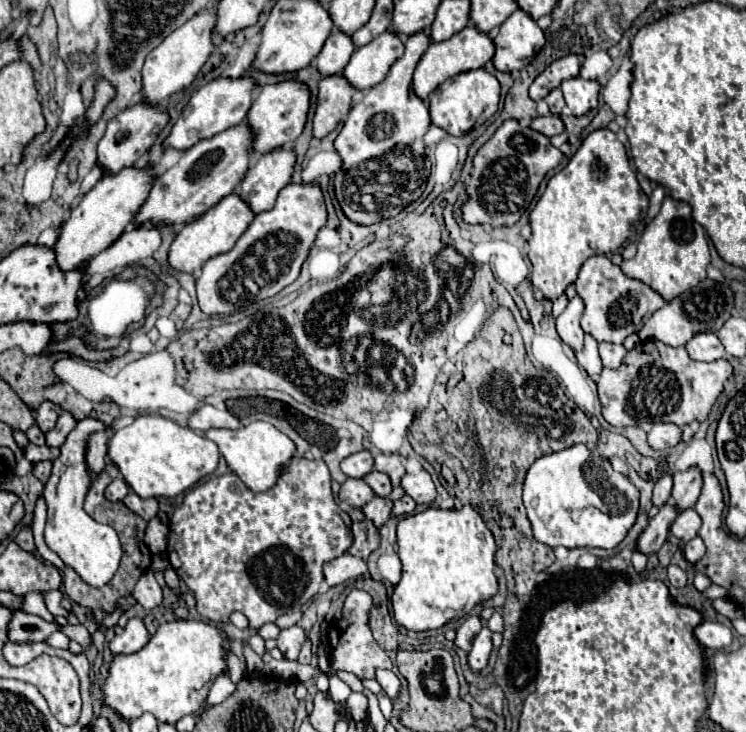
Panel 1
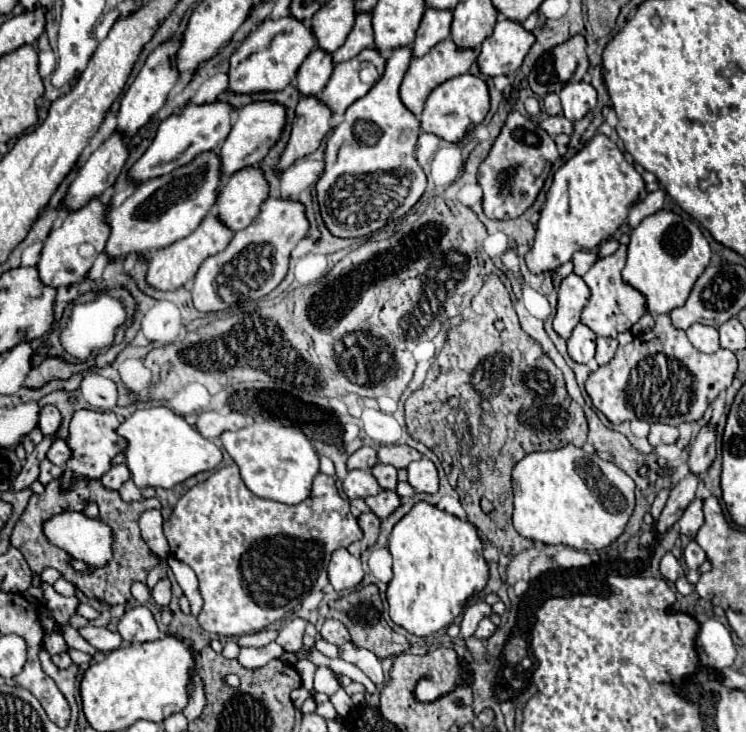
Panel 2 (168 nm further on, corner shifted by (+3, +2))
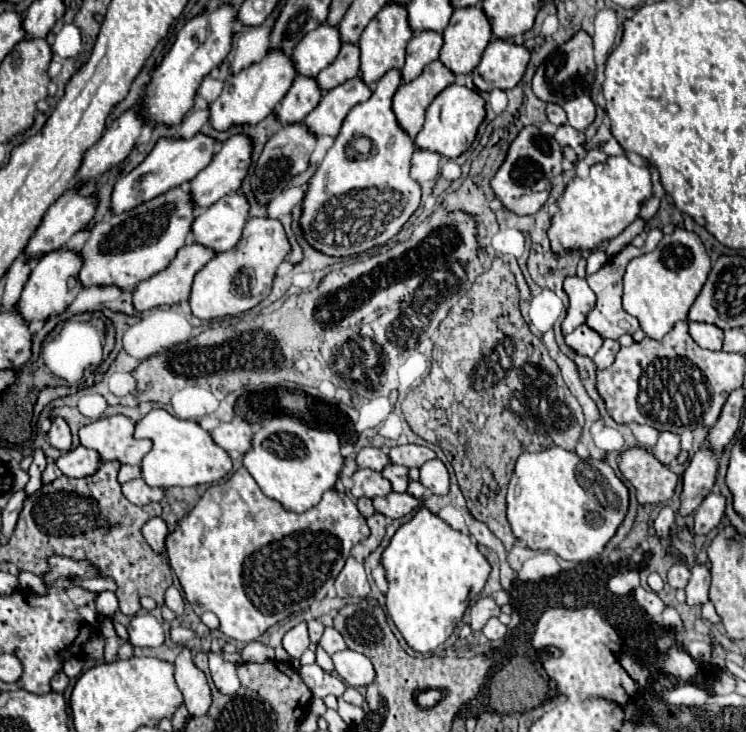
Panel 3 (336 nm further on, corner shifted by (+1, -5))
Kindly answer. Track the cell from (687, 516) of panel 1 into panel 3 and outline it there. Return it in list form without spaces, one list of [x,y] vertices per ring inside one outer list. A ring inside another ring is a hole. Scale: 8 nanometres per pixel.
[[[708,494],[698,506],[698,510],[694,512],[692,532],[696,536],[706,536],[710,530],[720,526],[724,516],[724,506],[726,506],[726,500],[720,494]]]

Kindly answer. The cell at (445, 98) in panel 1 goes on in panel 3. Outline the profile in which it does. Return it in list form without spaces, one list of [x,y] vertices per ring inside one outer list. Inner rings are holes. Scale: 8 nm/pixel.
[[[450,84],[428,106],[426,122],[424,122],[422,130],[418,132],[418,136],[414,138],[414,144],[418,148],[432,150],[432,152],[438,152],[438,154],[448,156],[448,158],[458,158],[474,142],[478,126],[482,124],[484,116],[486,116],[484,98],[476,90],[470,90],[470,88],[460,86],[460,84]]]

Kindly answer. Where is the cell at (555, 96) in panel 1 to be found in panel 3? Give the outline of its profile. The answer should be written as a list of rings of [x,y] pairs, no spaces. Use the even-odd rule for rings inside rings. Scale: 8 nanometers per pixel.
[[[548,104],[546,106],[546,114],[548,114],[548,120],[556,126],[562,126],[566,124],[566,112],[558,106],[558,104]]]

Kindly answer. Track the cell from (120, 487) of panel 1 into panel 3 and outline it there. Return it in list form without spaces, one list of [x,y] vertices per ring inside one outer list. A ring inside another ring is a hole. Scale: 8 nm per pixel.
[[[124,464],[120,468],[120,472],[118,472],[118,482],[124,484],[124,482],[130,482],[134,478],[140,478],[140,466],[128,466],[128,464]]]

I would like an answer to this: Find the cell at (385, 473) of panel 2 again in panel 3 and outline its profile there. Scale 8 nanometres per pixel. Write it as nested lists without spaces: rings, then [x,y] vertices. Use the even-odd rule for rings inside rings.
[[[388,464],[382,470],[382,476],[386,480],[390,480],[394,492],[406,492],[406,486],[408,486],[408,468],[402,468],[402,466],[396,466],[396,464]]]

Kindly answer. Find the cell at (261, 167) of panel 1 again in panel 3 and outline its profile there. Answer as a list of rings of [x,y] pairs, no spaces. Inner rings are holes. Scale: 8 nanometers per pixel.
[[[240,190],[220,198],[216,204],[198,212],[192,224],[194,240],[206,244],[208,248],[214,248],[216,252],[234,248],[248,220],[248,210],[250,204]]]

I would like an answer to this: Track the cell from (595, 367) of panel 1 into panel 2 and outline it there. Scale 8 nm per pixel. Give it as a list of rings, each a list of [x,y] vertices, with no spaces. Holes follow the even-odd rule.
[[[578,323],[570,335],[568,343],[568,355],[576,363],[590,363],[594,359],[596,351],[596,335],[592,329],[588,329],[584,323]]]

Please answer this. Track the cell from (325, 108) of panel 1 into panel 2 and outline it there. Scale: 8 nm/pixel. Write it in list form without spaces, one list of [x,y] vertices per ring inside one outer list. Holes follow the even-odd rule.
[[[302,97],[296,105],[296,115],[292,123],[290,139],[280,155],[280,161],[276,165],[276,171],[284,171],[290,167],[296,159],[302,159],[310,153],[314,153],[322,141],[322,137],[328,133],[330,123],[330,109],[322,105],[316,97]]]

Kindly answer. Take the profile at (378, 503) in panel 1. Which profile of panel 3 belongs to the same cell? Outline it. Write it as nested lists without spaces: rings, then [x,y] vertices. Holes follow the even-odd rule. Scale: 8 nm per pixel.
[[[390,492],[388,496],[384,498],[374,498],[372,500],[376,512],[388,516],[388,518],[402,518],[406,514],[410,514],[412,510],[416,510],[420,506],[420,500],[416,500],[414,496],[410,494],[396,494],[396,492]]]

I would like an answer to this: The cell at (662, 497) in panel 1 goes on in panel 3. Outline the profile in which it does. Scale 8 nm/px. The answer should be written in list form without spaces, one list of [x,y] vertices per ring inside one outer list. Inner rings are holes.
[[[664,506],[658,514],[658,518],[654,520],[654,530],[656,530],[656,536],[668,536],[670,534],[670,528],[674,524],[674,510],[670,506]]]

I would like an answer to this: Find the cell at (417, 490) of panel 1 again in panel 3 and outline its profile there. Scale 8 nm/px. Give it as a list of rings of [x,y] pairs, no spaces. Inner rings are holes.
[[[438,458],[426,462],[420,468],[420,484],[424,484],[434,494],[446,494],[448,492],[448,470],[446,470],[446,466]]]

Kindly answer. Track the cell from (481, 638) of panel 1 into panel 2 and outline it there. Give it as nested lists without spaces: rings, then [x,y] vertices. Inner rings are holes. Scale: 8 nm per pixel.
[[[486,617],[486,619],[482,619],[482,621],[480,621],[480,625],[478,625],[478,629],[476,629],[476,633],[474,633],[474,635],[476,635],[478,639],[488,639],[494,631],[496,631],[496,625]]]

